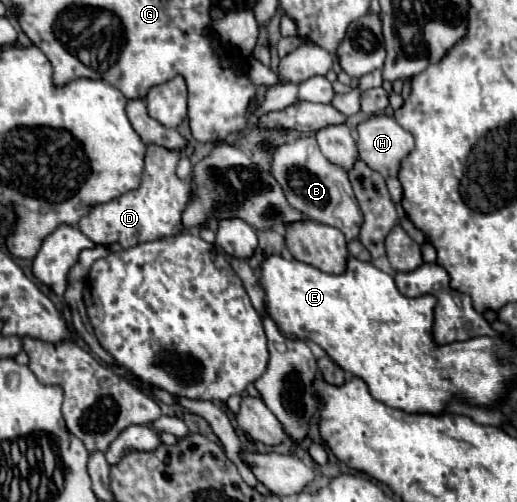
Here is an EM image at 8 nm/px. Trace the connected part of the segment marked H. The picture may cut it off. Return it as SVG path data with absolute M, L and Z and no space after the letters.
M371 116L357 126L359 154L369 168L385 178L397 176L401 160L413 150L413 136L391 116Z

